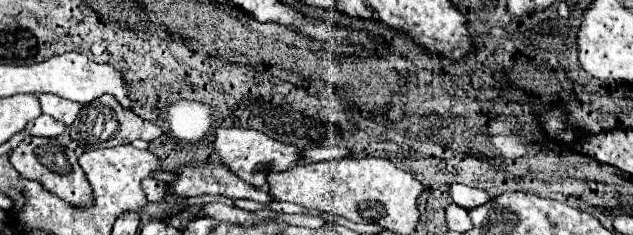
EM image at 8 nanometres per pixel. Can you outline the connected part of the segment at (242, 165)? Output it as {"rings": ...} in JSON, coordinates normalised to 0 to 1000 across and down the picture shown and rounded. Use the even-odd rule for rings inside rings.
{"rings":[[[343,549],[343,583],[336,600],[336,651],[346,668],[352,702],[365,719],[378,762],[400,796],[412,796],[419,779],[422,736],[428,728],[450,728],[460,694],[472,685],[472,634],[463,617],[441,609],[419,566],[403,549]],[[422,719],[422,736],[419,736]]]}

